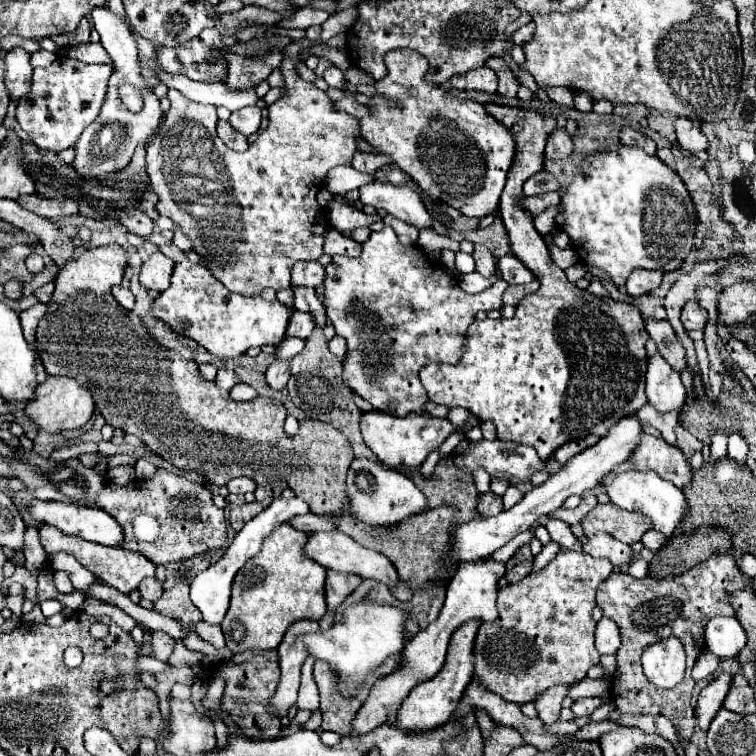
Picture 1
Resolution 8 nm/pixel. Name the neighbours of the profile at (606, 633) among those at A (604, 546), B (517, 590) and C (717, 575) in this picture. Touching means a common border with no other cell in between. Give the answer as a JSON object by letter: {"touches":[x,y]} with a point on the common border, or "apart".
{"A":"apart","B":{"touches":[595,640]},"C":{"touches":[617,629]}}

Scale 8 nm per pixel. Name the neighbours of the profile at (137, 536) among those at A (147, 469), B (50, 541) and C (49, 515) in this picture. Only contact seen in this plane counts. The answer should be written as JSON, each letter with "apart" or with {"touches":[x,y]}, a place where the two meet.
{"A":{"touches":[147,478]},"B":{"touches":[139,552]},"C":{"touches":[114,520]}}

